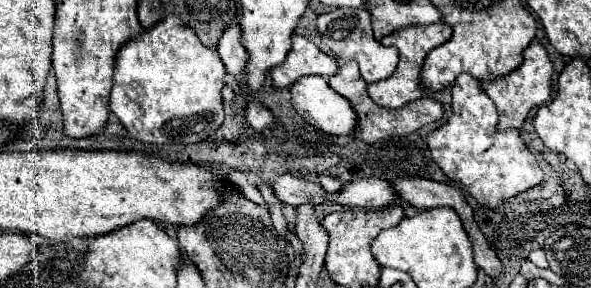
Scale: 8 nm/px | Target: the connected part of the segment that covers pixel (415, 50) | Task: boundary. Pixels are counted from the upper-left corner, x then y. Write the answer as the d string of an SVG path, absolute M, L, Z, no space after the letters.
M436 22L436 24L424 24L424 26L408 26L408 28L402 28L402 30L394 32L394 34L388 34L386 38L382 38L380 42L384 46L396 46L398 48L400 62L398 62L398 68L394 70L394 74L390 78L380 80L380 82L368 86L370 98L376 104L384 106L384 108L400 108L400 106L404 106L408 102L414 102L414 100L424 98L424 92L426 90L422 86L422 80L420 80L422 78L420 72L422 72L424 58L426 58L426 54L432 48L436 48L442 42L450 40L450 36L452 36L452 26L448 26L446 22Z

